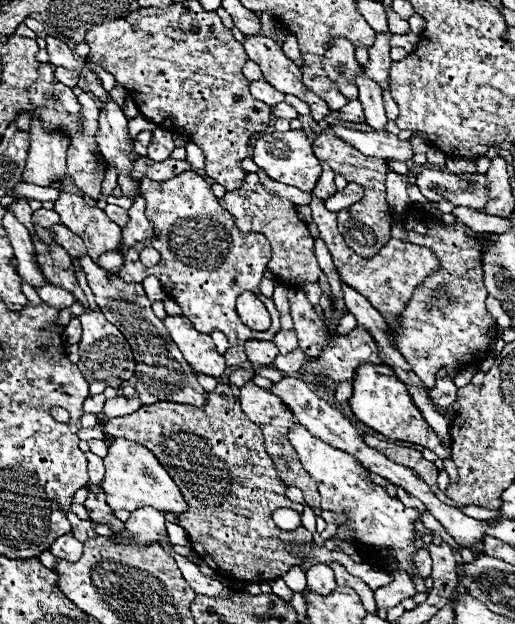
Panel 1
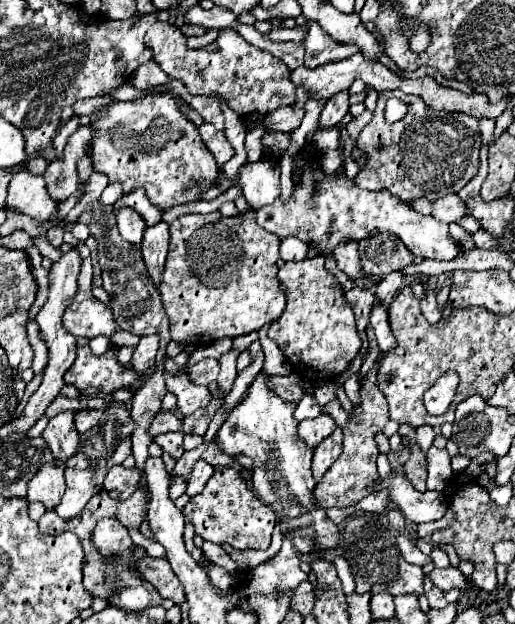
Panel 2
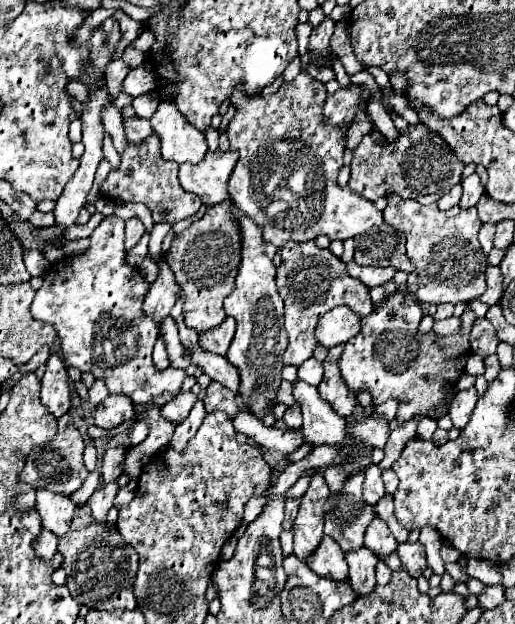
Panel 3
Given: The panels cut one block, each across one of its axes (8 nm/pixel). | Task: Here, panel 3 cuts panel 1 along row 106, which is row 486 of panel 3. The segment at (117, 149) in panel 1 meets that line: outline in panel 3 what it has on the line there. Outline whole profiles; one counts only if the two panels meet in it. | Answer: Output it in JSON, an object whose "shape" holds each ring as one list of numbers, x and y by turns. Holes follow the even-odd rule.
{"shape":[[110,482,108,486,102,484,102,486,90,496,88,504,90,504,90,508,92,508,92,516,94,516,98,522,106,522,106,514,108,514,108,510,112,508,118,490,120,490,120,486,118,486,116,482]]}

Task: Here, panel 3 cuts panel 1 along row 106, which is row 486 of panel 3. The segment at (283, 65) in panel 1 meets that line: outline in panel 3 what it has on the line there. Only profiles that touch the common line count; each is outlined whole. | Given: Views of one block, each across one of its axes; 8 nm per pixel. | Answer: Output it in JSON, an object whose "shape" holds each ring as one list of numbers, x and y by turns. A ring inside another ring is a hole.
{"shape":[[312,474,308,492,302,496,298,518,294,522,294,554,300,560,308,560,308,554,316,550,320,538,324,538,324,512,322,506,330,496,328,484,322,474]]}

